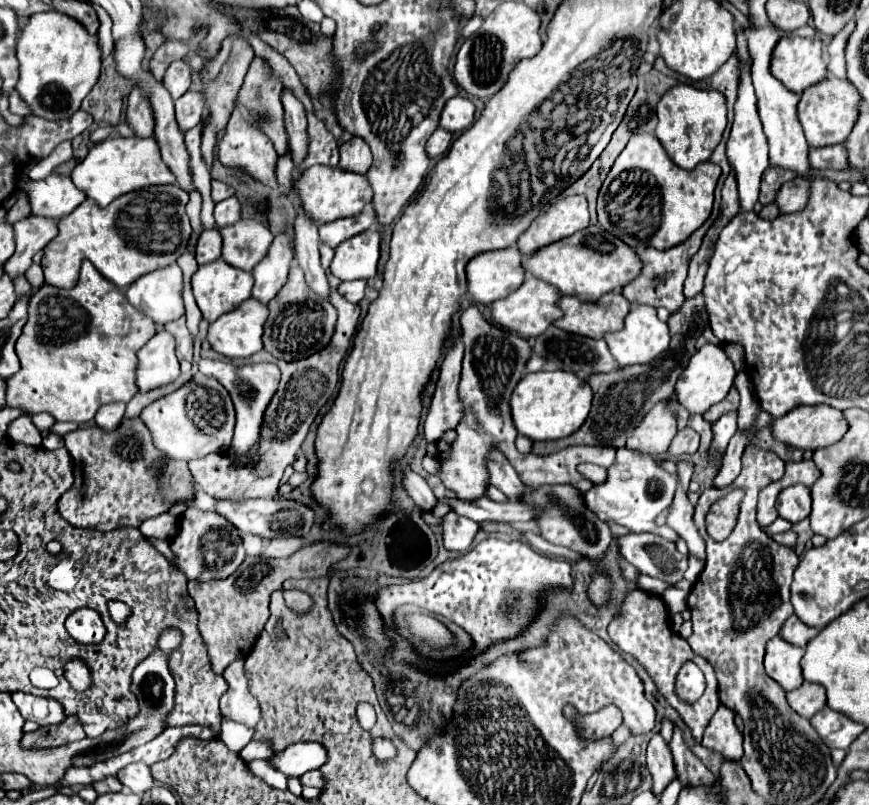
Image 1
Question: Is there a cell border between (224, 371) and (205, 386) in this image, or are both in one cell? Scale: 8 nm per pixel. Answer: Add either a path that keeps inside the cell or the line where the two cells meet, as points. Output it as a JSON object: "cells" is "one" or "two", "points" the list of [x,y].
{"cells":"two","points":[[200,371],[206,376],[217,378],[218,382],[221,382],[222,386],[228,390],[234,403],[235,432],[228,451]]}

